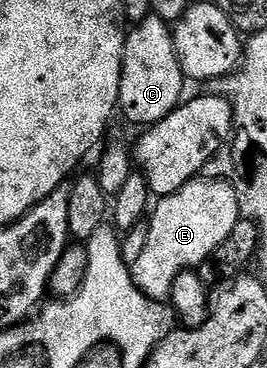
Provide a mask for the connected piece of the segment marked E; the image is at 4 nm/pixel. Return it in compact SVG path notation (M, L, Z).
M199 177L184 185L176 193L163 195L153 204L148 215L148 242L144 244L144 253L132 265L134 284L140 288L148 298L155 301L166 301L170 298L172 281L180 277L182 271L197 269L213 256L216 249L224 247L228 233L240 217L236 189L225 178L206 179Z

